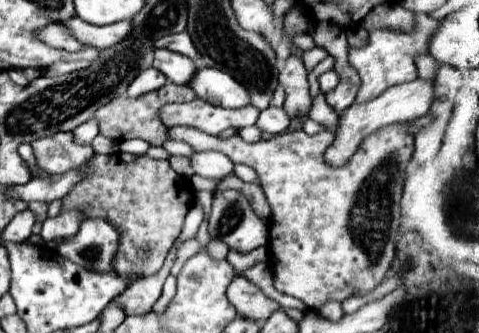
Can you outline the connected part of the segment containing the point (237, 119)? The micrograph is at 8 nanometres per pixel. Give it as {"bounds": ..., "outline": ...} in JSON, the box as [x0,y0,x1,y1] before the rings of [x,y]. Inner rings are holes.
{"bounds":[160,99,260,135],"outline":[[[194,99],[190,103],[172,103],[162,107],[160,119],[164,121],[184,121],[184,123],[166,123],[166,127],[194,127],[210,135],[218,135],[224,129],[242,129],[246,125],[254,125],[258,121],[260,111],[252,105],[240,109],[224,109],[216,107],[204,99]]]}

